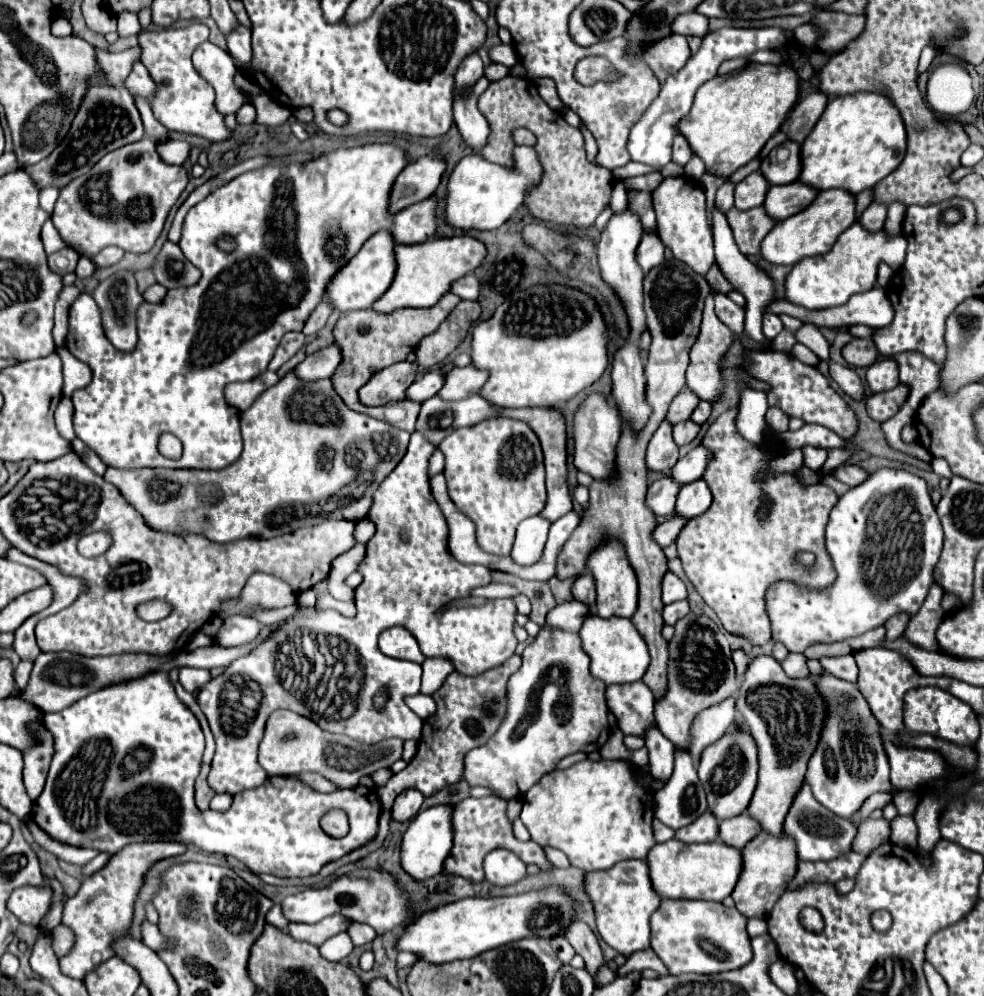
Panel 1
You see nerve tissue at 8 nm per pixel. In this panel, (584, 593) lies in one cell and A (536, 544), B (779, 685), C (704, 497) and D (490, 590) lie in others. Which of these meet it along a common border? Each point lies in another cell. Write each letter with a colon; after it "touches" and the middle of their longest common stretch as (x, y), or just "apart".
A: apart
B: apart
C: apart
D: apart

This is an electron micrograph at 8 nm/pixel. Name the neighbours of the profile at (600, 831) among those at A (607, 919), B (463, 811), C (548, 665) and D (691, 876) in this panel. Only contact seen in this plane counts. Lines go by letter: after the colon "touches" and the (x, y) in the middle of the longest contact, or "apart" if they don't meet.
A: touches (616, 863)
B: touches (537, 843)
C: touches (537, 782)
D: touches (649, 851)

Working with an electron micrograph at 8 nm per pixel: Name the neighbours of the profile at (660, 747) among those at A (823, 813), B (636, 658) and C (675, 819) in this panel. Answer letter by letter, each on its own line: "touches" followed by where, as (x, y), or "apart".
A: apart
B: apart
C: touches (672, 768)

